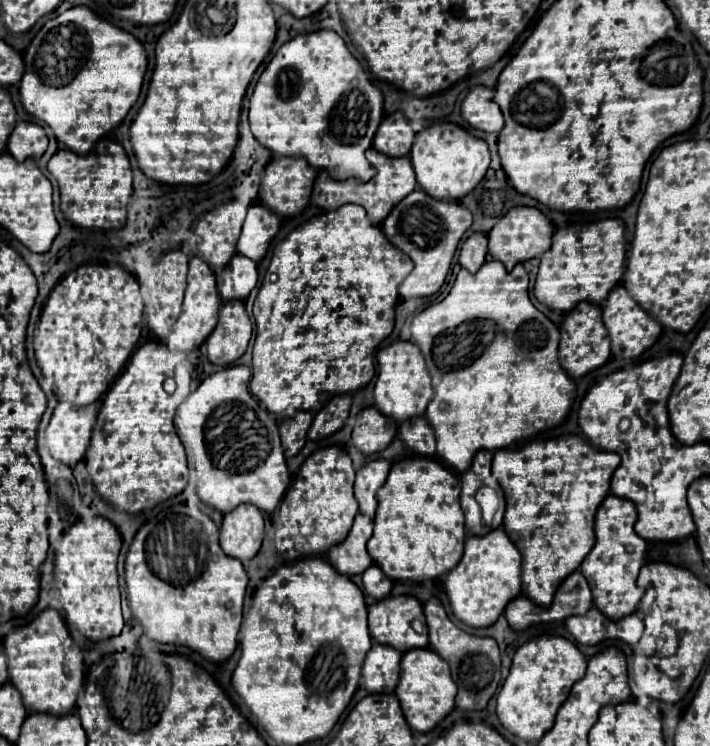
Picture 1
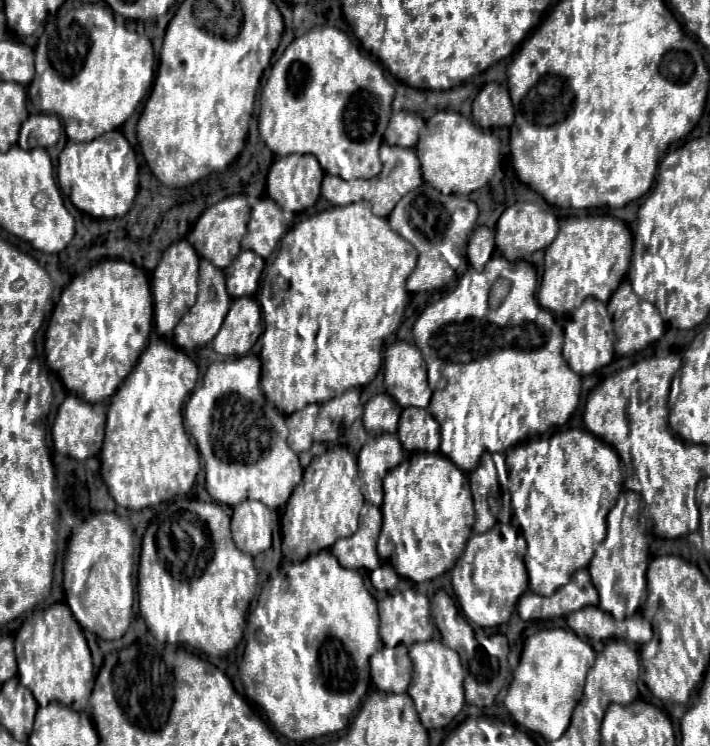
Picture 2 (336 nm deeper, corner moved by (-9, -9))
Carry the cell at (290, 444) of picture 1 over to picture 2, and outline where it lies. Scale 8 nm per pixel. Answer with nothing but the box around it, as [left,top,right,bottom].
[286,403,321,453]

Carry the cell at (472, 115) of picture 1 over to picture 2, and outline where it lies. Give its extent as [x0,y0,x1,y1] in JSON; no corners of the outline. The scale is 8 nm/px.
[473,83,513,129]

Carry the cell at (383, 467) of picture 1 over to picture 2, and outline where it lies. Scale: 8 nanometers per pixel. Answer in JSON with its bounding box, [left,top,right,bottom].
[357,433,403,505]

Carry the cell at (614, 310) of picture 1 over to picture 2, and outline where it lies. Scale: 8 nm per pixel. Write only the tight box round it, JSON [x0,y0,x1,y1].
[606,281,665,355]

